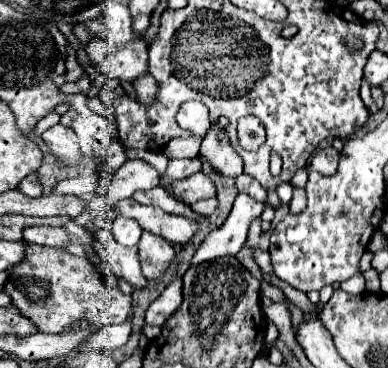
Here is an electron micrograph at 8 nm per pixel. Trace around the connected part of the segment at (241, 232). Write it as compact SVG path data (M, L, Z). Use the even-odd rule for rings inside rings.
M238 193L226 223L204 239L204 243L192 257L192 265L224 255L236 255L246 243L250 223L258 219L268 205L270 205L268 201L254 201L246 193Z

